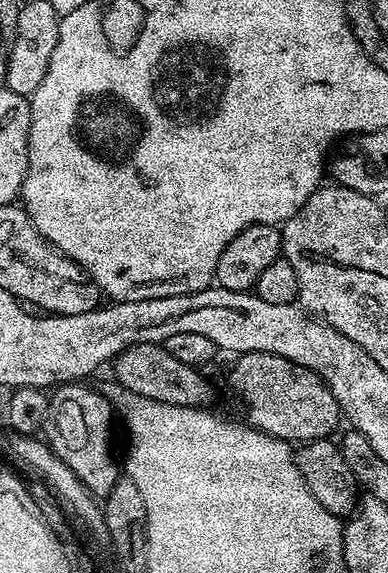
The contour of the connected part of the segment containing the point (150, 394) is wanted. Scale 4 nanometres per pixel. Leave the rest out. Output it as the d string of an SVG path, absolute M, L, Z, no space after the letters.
M139 343L121 351L114 360L116 366L115 382L124 386L124 390L138 397L157 399L159 403L169 403L175 407L207 408L214 391L212 383L197 368L182 365L182 361L170 357L159 343Z

